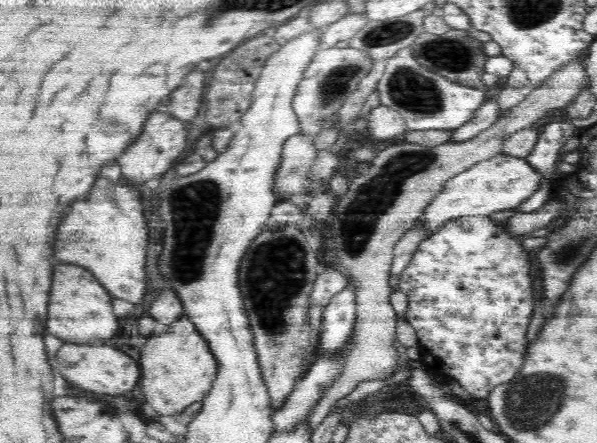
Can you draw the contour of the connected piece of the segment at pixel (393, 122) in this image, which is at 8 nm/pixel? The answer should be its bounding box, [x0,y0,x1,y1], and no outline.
[368,105,407,141]

